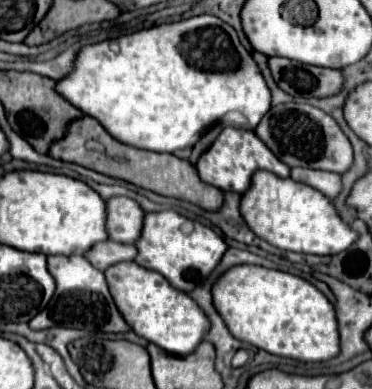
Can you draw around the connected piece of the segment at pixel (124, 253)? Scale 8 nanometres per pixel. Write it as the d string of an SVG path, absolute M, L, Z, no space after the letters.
M106 241L106 243L94 245L94 249L90 249L90 253L86 253L86 259L90 259L90 263L96 269L106 271L108 267L112 267L116 263L134 261L136 255L138 255L138 249L134 245L122 245L122 243Z

